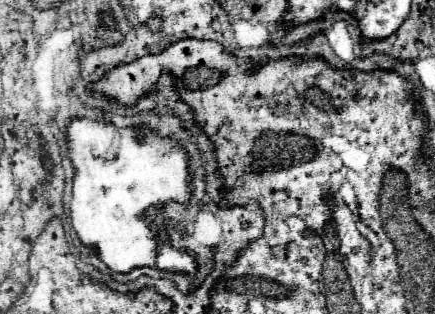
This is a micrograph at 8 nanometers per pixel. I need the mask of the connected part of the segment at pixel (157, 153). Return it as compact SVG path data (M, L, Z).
M76 117L66 125L66 147L74 167L72 179L72 201L70 201L70 219L72 227L78 233L78 239L84 247L92 249L96 257L114 273L130 273L136 267L154 267L164 273L178 275L196 275L198 261L196 255L188 249L178 249L170 241L162 241L160 231L166 231L174 225L172 219L162 223L150 223L144 213L148 207L162 209L166 203L186 203L190 199L188 171L190 155L174 139L154 136L148 127L116 127L106 119L86 119Z

